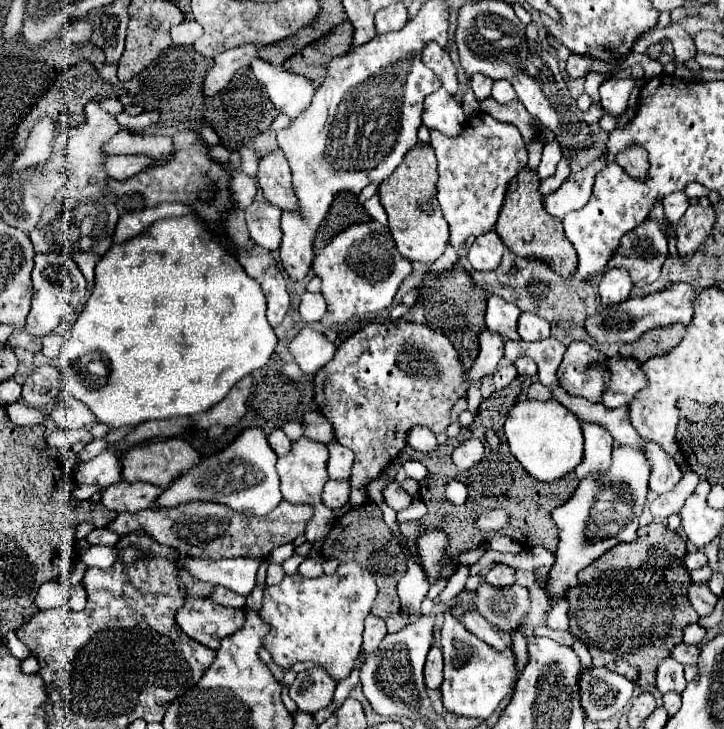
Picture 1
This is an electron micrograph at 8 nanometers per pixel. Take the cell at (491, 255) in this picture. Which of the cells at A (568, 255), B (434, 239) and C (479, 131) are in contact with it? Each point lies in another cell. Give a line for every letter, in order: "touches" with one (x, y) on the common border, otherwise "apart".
A: touches (500, 239)
B: apart
C: touches (485, 233)

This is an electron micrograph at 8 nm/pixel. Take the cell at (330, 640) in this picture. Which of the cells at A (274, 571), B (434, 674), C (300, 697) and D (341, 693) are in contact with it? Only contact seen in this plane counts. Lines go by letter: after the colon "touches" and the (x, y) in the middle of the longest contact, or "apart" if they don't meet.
A: touches (277, 583)
B: apart
C: touches (328, 674)
D: touches (346, 677)

